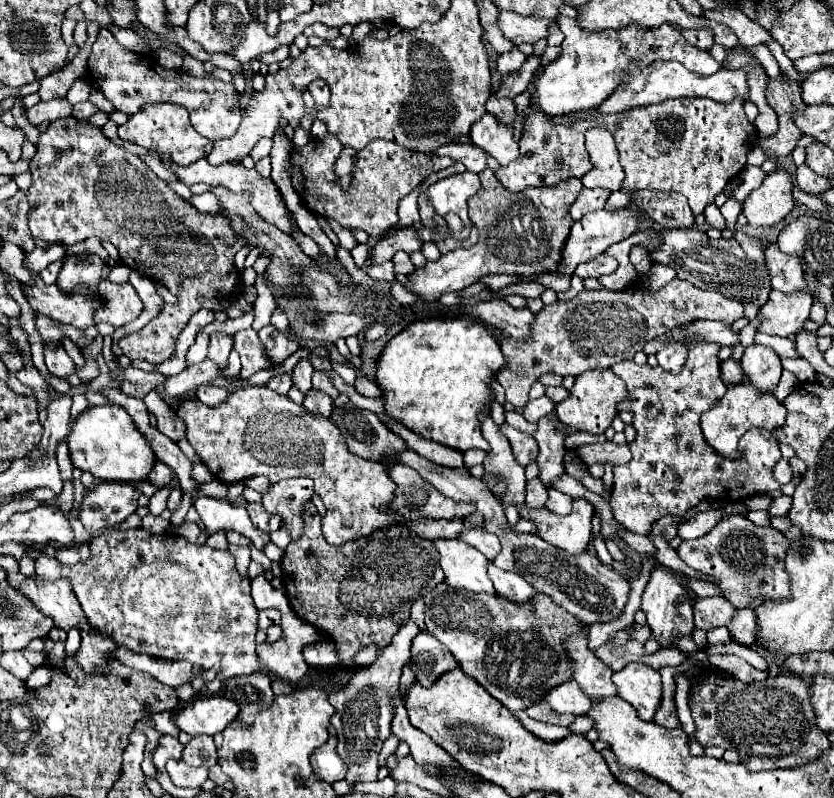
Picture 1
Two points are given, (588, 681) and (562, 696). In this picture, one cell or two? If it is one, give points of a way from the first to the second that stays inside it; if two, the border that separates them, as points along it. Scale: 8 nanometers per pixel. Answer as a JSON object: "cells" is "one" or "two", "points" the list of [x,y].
{"cells":"two","points":[[573,678],[579,684],[581,691],[583,691],[583,693],[585,693],[585,695],[587,695],[589,699],[591,699],[592,703]]}

